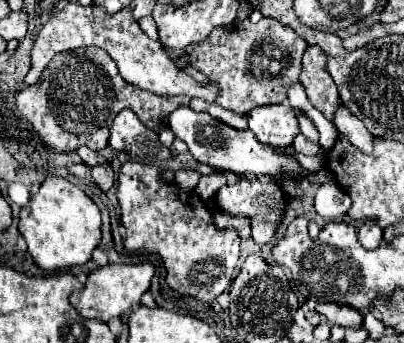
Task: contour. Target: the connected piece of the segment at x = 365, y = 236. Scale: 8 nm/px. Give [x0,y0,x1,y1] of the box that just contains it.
[358,220,382,248]

